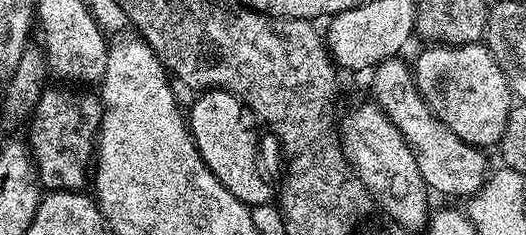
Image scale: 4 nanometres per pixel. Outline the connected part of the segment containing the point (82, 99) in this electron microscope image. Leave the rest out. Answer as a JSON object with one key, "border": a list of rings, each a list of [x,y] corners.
{"border":[[[54,85],[47,86],[46,90],[43,91],[40,101],[34,107],[34,114],[29,120],[28,127],[30,125],[30,139],[28,138],[28,146],[30,148],[31,156],[34,160],[34,167],[38,170],[38,181],[42,184],[43,188],[47,192],[51,191],[82,191],[87,186],[88,176],[92,171],[92,164],[94,162],[94,153],[96,150],[96,140],[98,137],[98,127],[102,123],[102,100],[97,94],[94,95],[93,90],[90,89],[75,89],[70,85],[58,85],[62,87],[54,87]]]}

